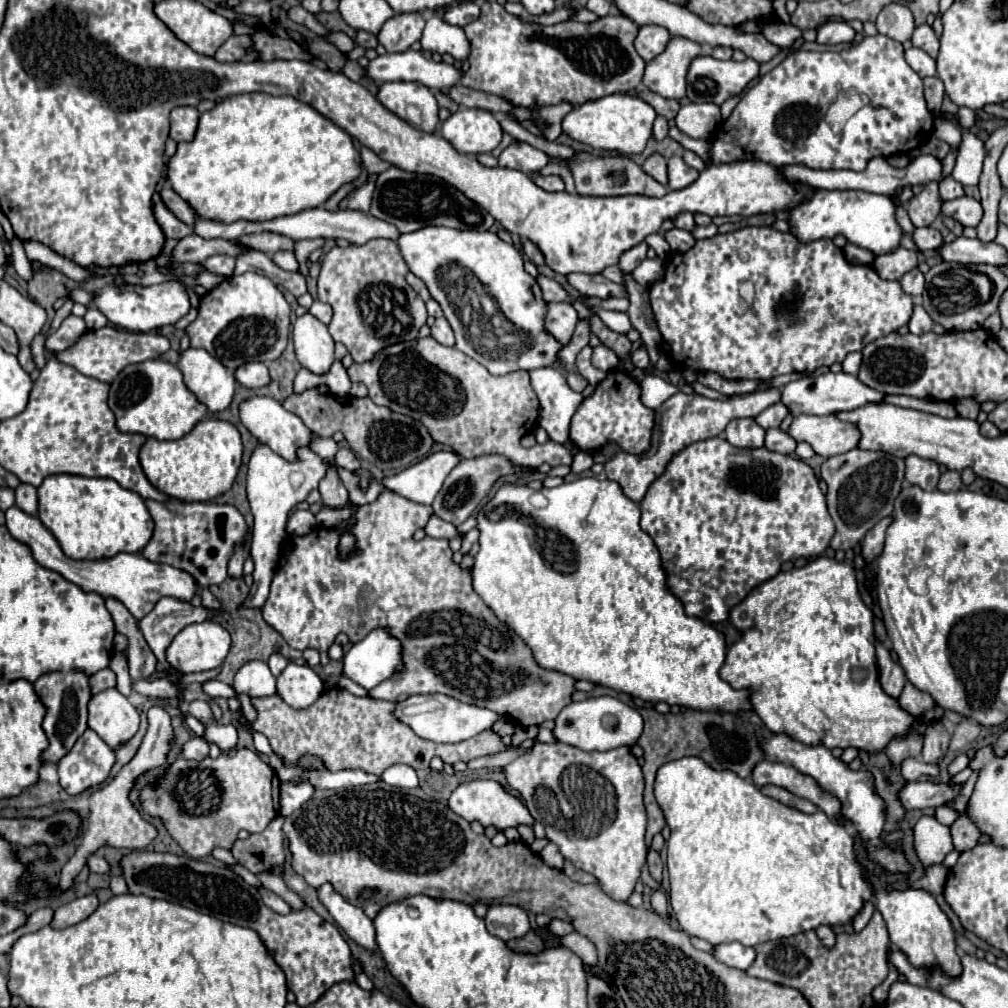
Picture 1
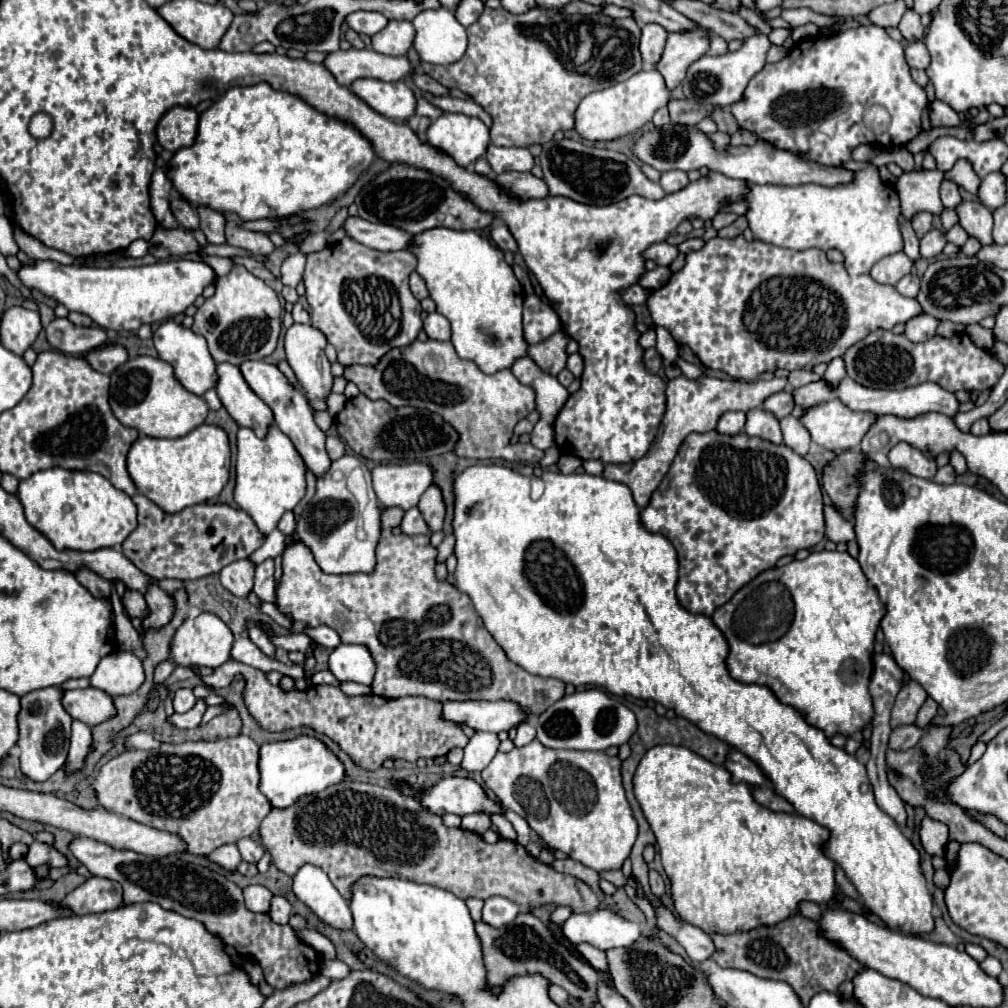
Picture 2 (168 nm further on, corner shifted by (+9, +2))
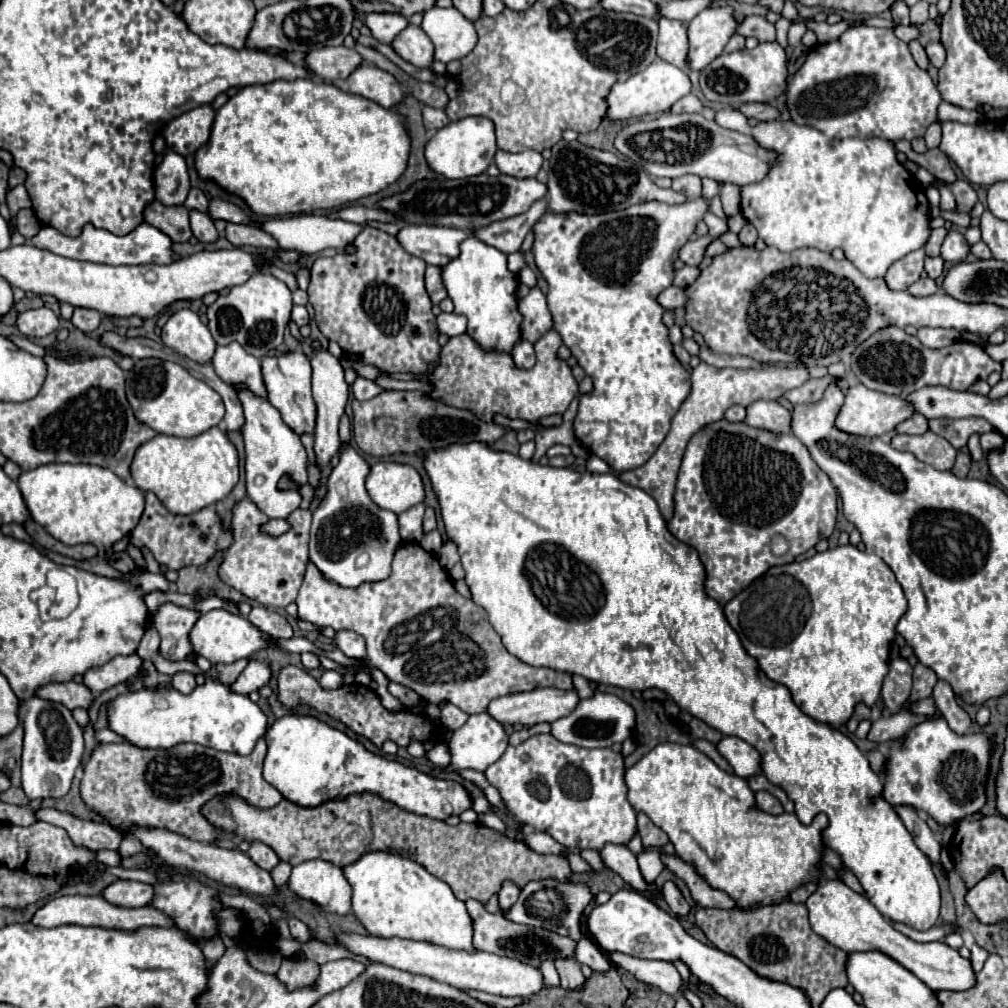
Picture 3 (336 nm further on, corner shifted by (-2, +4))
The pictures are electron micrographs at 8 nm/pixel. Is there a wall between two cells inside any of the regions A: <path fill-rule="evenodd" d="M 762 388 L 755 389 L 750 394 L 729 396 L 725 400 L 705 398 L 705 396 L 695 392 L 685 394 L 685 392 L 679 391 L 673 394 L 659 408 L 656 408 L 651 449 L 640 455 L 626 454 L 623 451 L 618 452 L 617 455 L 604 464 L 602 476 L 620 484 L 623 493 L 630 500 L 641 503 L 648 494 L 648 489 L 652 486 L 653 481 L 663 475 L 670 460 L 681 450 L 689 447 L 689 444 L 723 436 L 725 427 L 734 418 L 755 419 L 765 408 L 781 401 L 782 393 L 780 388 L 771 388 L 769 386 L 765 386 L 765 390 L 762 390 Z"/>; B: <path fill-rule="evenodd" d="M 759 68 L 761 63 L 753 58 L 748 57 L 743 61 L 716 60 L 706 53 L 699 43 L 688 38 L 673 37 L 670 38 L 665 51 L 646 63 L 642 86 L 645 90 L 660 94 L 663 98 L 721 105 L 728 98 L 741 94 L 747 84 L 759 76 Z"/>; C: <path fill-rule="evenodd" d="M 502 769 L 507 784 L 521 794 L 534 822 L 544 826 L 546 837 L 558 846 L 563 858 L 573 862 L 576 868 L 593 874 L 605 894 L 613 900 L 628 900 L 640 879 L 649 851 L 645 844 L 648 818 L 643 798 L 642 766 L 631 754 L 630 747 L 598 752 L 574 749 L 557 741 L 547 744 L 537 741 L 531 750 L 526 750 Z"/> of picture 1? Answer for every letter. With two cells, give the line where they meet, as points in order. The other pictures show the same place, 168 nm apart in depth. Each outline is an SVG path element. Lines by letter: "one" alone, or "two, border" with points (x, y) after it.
A: one
B: two, border (706, 53), (695, 57), (689, 64), (685, 77), (685, 99)
C: one

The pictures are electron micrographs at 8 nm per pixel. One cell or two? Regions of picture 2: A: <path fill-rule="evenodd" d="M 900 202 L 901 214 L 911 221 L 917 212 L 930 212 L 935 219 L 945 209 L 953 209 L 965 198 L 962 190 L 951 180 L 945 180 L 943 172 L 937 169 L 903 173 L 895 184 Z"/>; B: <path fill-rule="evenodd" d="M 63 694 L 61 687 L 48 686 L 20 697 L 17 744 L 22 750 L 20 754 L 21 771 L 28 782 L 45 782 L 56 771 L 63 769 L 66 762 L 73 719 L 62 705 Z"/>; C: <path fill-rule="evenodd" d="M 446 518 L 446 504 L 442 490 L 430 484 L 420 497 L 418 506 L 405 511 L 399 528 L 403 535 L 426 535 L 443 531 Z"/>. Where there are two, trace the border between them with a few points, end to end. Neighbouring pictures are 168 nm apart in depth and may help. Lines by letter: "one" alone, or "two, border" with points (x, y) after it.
A: two, border (944, 178), (939, 185), (938, 192), (940, 201), (945, 208)
B: one
C: two, border (417, 506), (423, 519), (430, 531)

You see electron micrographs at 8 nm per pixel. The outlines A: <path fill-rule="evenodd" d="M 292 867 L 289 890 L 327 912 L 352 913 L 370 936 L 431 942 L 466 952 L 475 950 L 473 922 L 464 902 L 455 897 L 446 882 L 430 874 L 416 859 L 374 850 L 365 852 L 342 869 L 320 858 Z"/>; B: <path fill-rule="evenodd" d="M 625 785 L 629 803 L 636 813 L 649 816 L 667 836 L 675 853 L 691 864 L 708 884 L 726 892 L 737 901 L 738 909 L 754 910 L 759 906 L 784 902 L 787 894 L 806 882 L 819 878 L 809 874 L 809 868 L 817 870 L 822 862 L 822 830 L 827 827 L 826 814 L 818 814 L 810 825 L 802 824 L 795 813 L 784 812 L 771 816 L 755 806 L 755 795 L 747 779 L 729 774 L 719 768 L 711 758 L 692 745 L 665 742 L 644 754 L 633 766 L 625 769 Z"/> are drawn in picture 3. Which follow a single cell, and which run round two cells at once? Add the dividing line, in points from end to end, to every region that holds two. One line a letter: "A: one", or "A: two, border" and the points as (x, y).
A: two, border (342, 868), (342, 873), (350, 886), (351, 912)
B: one

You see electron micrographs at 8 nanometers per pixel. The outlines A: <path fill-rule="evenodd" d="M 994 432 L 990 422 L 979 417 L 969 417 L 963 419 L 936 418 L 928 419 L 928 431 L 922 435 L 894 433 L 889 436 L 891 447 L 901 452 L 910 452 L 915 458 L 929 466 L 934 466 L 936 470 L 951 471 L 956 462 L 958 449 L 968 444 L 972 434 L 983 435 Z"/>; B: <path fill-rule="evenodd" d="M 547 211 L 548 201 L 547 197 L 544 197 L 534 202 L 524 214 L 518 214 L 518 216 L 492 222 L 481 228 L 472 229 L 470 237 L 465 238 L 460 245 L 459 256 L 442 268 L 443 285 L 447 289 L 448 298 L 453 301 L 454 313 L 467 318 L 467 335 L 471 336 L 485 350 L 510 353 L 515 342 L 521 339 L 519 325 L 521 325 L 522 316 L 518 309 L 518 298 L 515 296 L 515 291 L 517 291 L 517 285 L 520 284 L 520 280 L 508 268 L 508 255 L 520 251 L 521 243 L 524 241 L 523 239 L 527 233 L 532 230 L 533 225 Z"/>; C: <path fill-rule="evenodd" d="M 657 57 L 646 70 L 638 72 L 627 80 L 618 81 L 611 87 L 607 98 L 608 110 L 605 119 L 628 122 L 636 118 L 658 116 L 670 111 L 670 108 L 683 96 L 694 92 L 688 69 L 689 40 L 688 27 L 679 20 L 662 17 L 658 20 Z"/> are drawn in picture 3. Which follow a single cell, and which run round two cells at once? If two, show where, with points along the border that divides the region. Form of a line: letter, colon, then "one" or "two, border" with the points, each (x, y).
A: two, border (928, 431), (933, 431), (944, 437), (957, 449)
B: two, border (471, 233), (484, 243), (496, 247), (507, 255)
C: two, border (657, 57), (680, 67), (686, 72)

